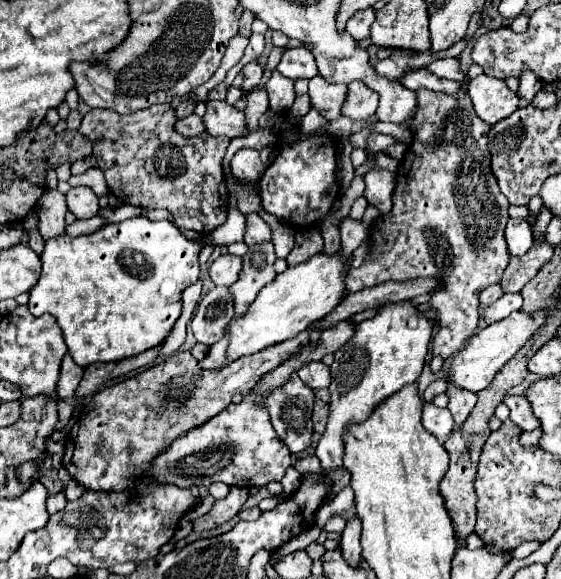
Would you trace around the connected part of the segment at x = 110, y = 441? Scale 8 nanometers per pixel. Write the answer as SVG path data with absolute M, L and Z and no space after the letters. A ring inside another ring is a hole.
M309 330L253 356L243 356L219 372L201 370L189 352L177 352L129 380L99 390L83 406L83 412L69 430L63 466L87 490L127 490L137 478L133 474L147 472L151 460L167 450L177 436L223 412L231 404L233 394L247 394L261 376L305 344L309 344Z

